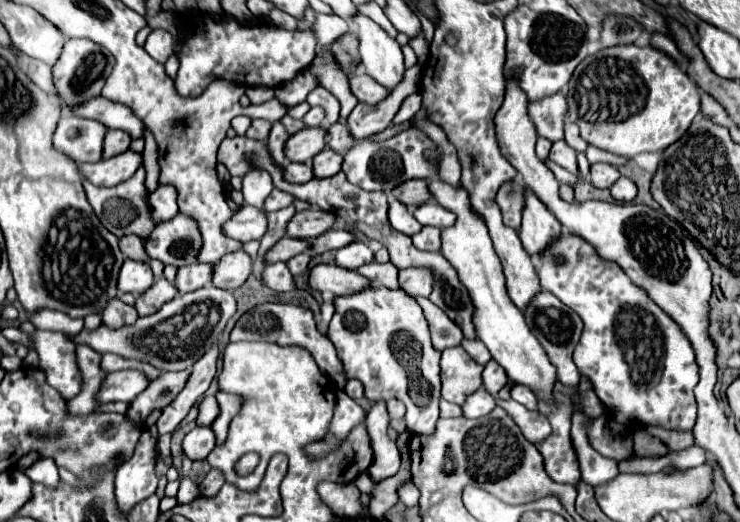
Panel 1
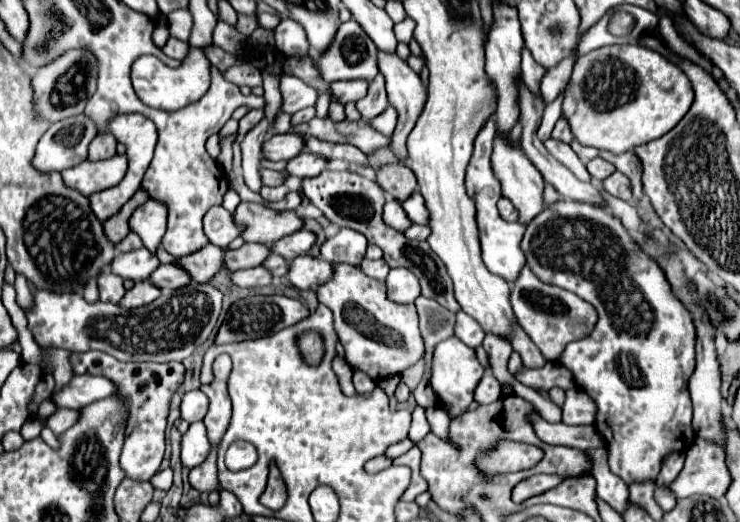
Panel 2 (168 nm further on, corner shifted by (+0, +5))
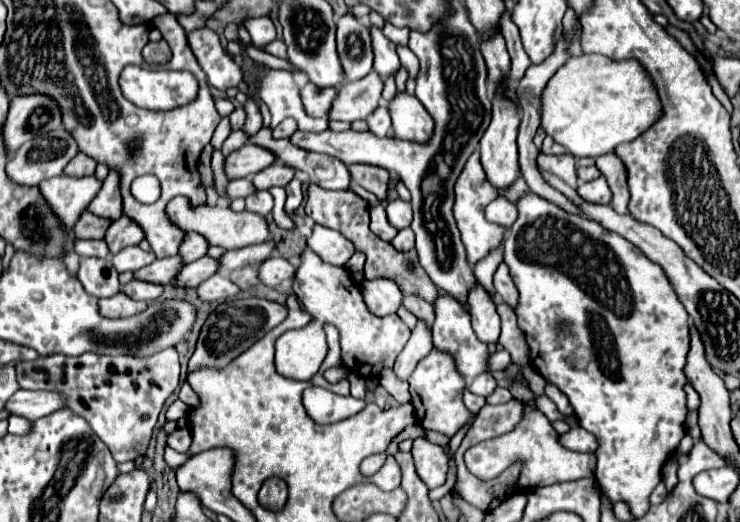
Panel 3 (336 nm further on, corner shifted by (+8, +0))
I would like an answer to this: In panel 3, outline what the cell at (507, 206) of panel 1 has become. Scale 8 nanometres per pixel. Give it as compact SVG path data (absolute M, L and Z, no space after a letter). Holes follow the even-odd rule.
M499 196L485 208L485 218L489 222L495 222L495 224L509 228L517 220L517 206L513 202L509 202L507 198Z

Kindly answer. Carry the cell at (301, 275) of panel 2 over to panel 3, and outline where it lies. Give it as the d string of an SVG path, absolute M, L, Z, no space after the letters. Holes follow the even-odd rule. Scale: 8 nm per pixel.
M273 256L269 260L265 260L259 268L261 274L261 282L277 288L283 280L293 280L297 274L297 266L293 266L289 260L285 260L283 256Z

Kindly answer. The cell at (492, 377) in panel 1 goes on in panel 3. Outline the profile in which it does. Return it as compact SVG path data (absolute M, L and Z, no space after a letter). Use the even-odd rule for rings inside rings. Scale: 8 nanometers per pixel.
M481 286L469 294L469 314L473 318L473 330L477 338L485 344L497 344L501 334L501 320L495 304Z

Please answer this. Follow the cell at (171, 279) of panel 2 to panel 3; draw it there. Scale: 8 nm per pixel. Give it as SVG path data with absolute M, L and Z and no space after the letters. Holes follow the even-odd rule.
M133 278L133 280L125 286L123 292L127 292L129 296L133 296L133 298L137 298L137 300L153 302L153 300L157 300L157 298L163 294L163 286L153 284L153 282L143 282L143 280Z

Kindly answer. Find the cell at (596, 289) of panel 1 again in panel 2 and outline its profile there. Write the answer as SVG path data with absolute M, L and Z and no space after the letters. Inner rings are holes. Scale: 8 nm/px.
M575 201L551 203L529 221L521 239L521 251L539 281L573 291L597 309L599 321L593 333L569 343L559 363L573 373L577 387L597 405L595 427L605 441L609 469L627 485L655 481L665 455L673 451L685 453L695 439L691 427L693 409L687 391L689 377L695 369L695 325L691 313L673 295L657 261L637 245L617 217L595 205Z

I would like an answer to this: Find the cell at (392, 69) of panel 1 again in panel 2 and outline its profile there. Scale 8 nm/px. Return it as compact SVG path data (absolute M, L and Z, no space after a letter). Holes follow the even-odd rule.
M379 53L379 71L385 75L385 83L387 83L387 97L389 97L389 105L393 105L399 113L399 119L397 119L397 129L393 133L393 153L399 155L399 163L407 165L407 151L405 151L405 141L407 141L407 135L411 133L413 125L417 123L417 117L421 115L421 109L425 107L425 101L427 101L427 89L421 81L421 77L403 61L399 59L395 53Z

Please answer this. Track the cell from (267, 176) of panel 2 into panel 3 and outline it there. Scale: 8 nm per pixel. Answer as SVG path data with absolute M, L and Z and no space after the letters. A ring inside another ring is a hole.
M239 178L239 180L231 180L229 186L227 186L227 196L229 196L229 202L235 200L235 198L247 198L249 194L257 192L257 188L253 186L251 178Z

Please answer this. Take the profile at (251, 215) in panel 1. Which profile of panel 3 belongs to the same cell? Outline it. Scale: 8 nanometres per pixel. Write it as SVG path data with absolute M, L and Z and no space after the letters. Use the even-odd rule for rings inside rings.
M189 232L185 236L185 242L181 244L179 254L185 258L185 264L189 264L189 262L195 262L195 260L203 258L207 254L207 250L209 250L209 242L201 234Z

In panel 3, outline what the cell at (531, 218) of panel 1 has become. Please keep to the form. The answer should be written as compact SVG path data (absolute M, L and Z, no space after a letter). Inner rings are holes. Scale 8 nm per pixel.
M497 94L493 100L493 120L481 138L481 166L487 174L487 180L497 190L507 190L519 178L519 172L521 172L519 160L517 160L517 142L515 142L519 122L521 120L517 114L517 106L509 106L509 102L505 102L501 94Z

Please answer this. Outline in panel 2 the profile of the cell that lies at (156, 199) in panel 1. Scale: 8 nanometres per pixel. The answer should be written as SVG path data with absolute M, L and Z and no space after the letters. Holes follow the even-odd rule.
M149 199L129 217L129 229L141 237L143 245L149 251L155 253L167 229L167 209L163 207L163 203Z

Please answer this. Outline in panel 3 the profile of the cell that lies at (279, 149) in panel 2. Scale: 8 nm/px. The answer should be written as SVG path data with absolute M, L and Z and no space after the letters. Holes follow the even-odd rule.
M247 142L243 148L235 150L225 160L225 172L231 180L233 178L251 178L257 172L271 166L275 160L277 160L277 156L273 152L269 152L267 148Z

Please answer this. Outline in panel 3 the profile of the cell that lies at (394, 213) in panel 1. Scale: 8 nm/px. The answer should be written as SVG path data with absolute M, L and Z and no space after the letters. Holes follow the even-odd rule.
M379 204L379 206L373 206L371 208L371 230L385 242L391 242L397 234L397 230L389 224L387 220L387 214L385 214L385 208Z

